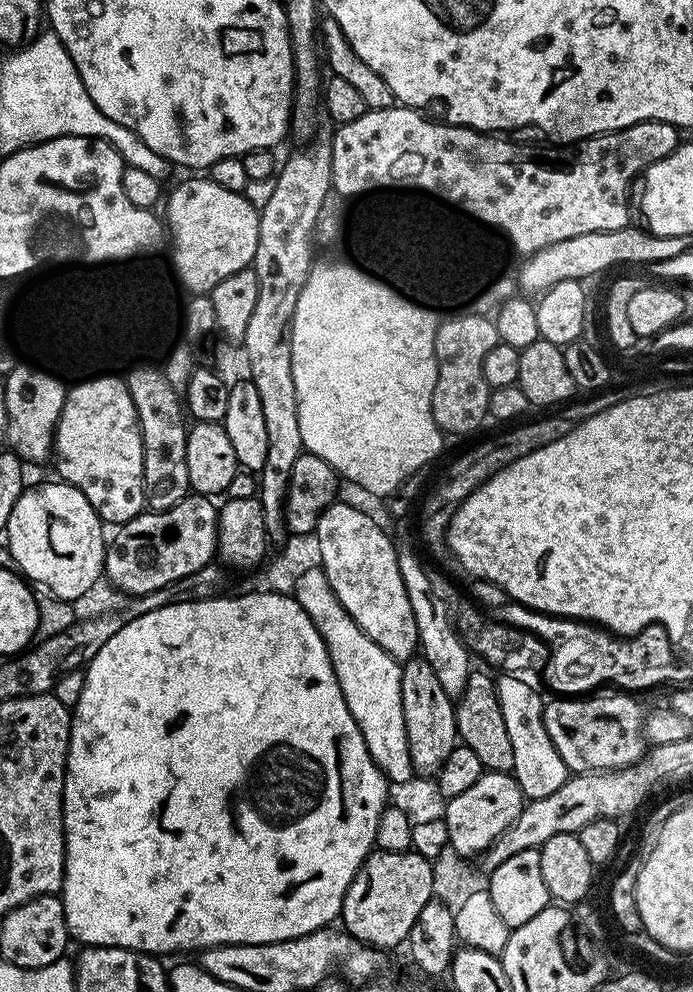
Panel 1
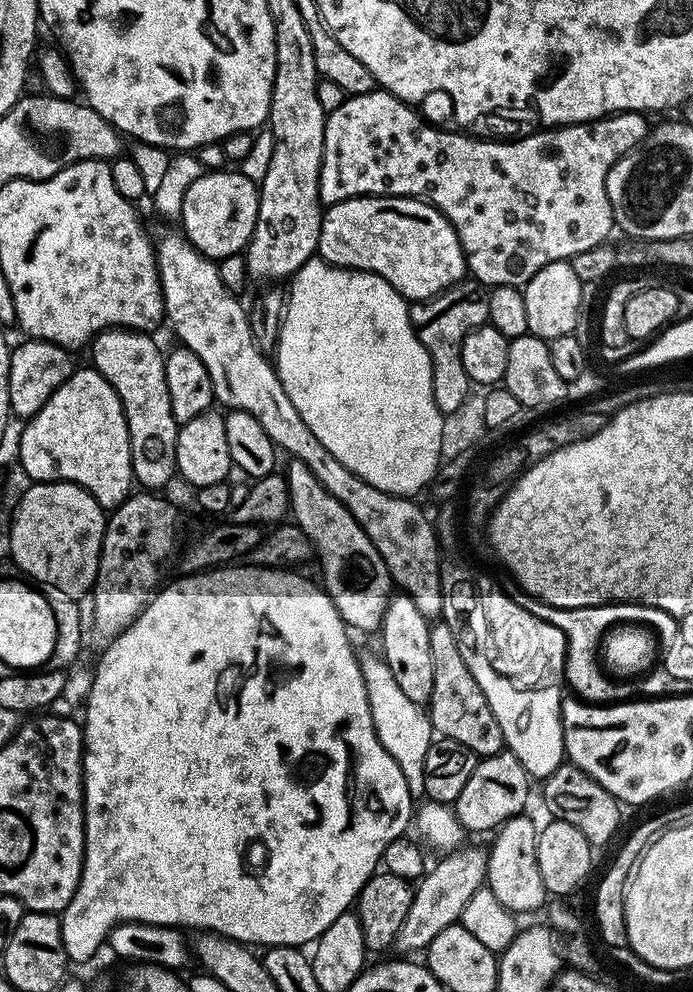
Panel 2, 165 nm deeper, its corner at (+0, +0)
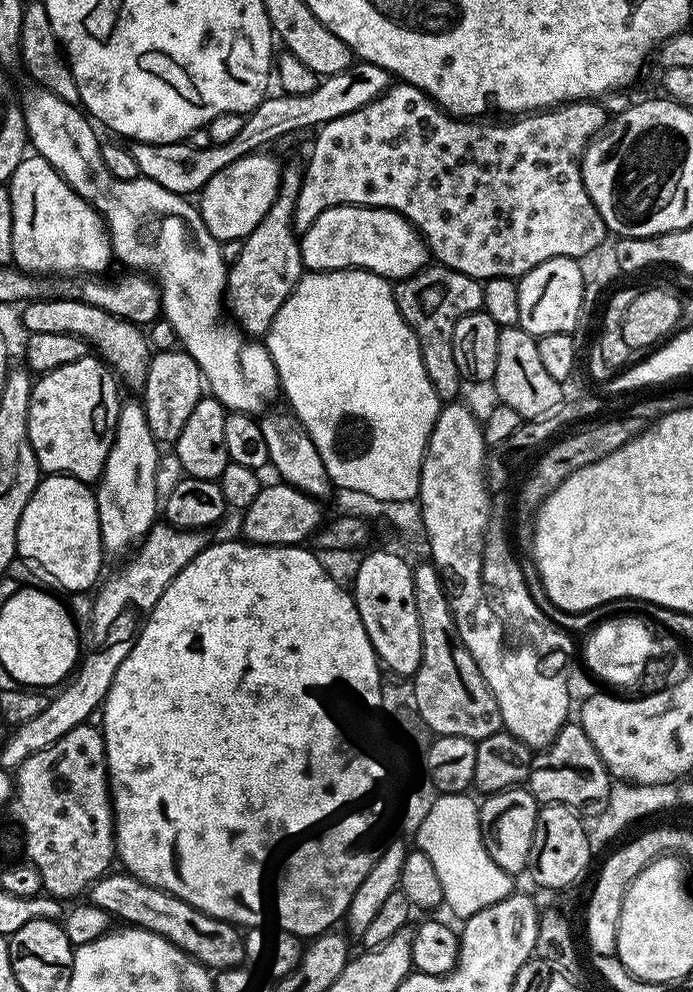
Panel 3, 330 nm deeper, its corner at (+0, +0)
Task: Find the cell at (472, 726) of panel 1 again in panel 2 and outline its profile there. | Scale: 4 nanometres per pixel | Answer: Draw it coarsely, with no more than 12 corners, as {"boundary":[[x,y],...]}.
{"boundary":[[430,627],[433,733],[480,758],[505,751],[502,726],[454,630]]}

